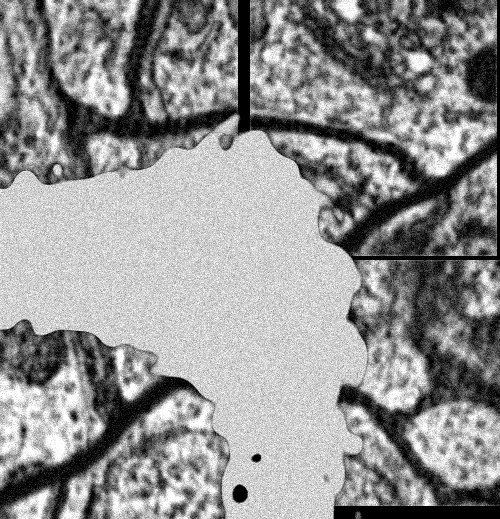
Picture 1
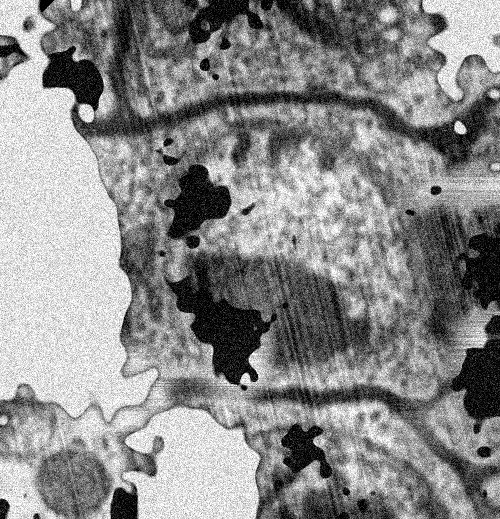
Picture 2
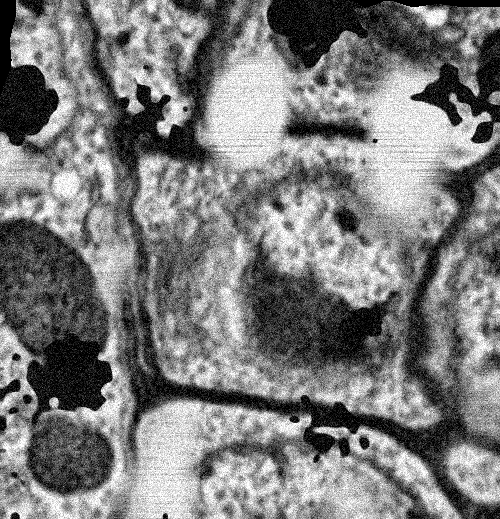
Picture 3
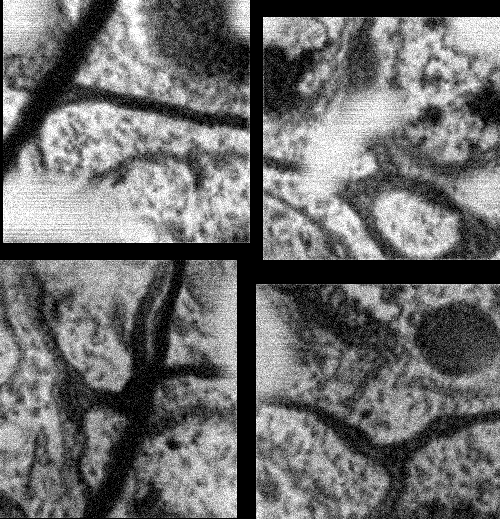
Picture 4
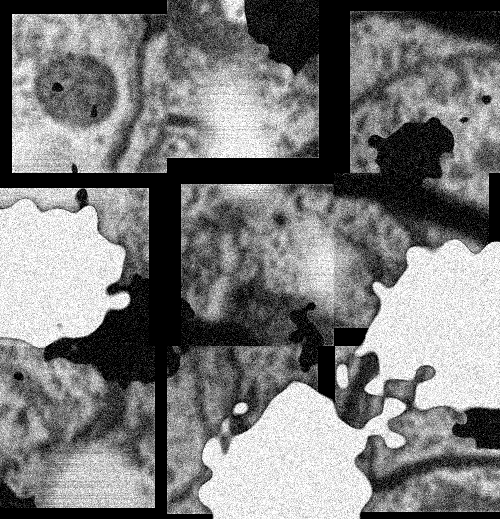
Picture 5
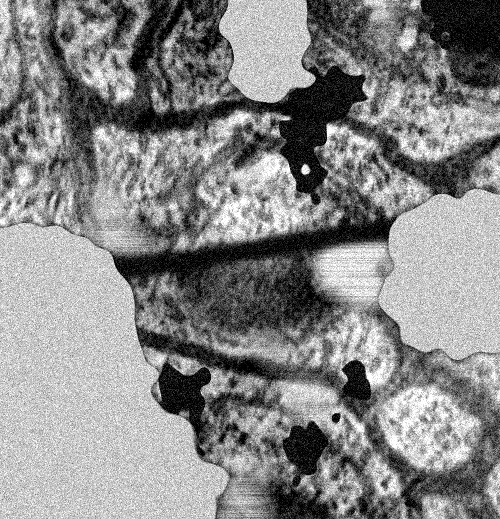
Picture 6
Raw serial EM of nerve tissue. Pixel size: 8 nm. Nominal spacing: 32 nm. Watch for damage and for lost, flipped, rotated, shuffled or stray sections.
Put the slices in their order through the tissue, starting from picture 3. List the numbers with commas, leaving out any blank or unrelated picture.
3, 4, 5, 6, 1, 2

